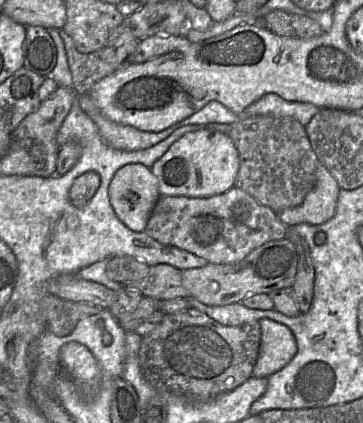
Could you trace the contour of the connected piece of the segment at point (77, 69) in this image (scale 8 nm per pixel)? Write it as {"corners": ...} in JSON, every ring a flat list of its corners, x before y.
{"corners":[[61,28,68,65,77,95,88,95,91,87,116,70,116,48,104,46,92,53,81,53,72,38]]}

